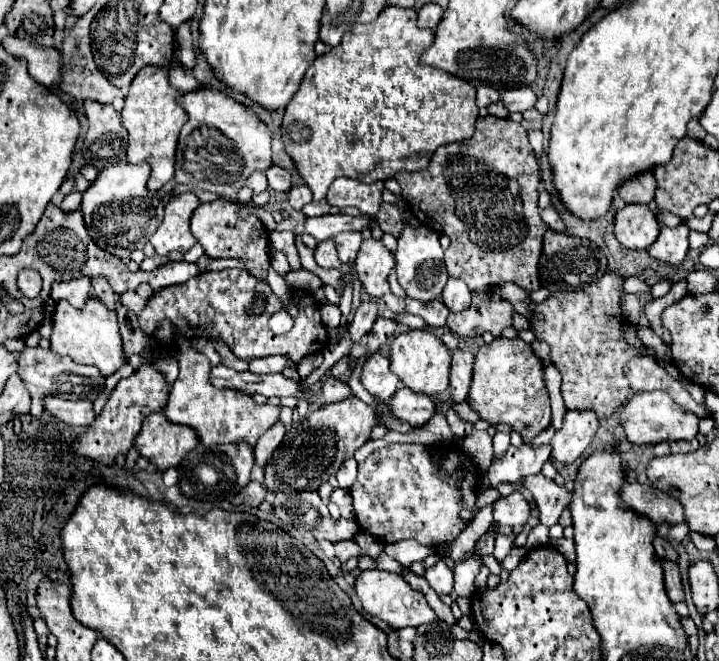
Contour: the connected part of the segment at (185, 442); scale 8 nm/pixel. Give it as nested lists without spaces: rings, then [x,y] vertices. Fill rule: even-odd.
[[[152,413],[142,423],[134,445],[158,471],[166,471],[168,467],[176,467],[198,443],[198,433],[194,433],[194,429],[166,421],[164,413]]]

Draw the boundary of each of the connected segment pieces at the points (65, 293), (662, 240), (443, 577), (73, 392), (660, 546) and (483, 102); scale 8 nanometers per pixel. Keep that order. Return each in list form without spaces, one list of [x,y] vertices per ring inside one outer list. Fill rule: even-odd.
[[[80,277],[80,279],[72,279],[72,281],[64,281],[64,283],[54,283],[50,297],[56,303],[66,299],[72,307],[82,309],[90,297],[90,279]]]
[[[664,225],[660,229],[660,237],[654,241],[648,253],[658,261],[678,265],[688,253],[688,235],[690,235],[690,229],[686,225],[678,225],[678,227]]]
[[[438,561],[434,567],[426,569],[426,581],[428,585],[438,593],[438,595],[446,595],[446,593],[452,593],[454,589],[454,575],[452,575],[452,569],[444,563],[444,561]]]
[[[24,347],[24,351],[18,357],[18,375],[22,377],[24,385],[40,391],[42,395],[56,395],[56,397],[64,397],[64,399],[88,399],[88,401],[96,401],[96,397],[102,393],[104,389],[104,377],[100,375],[100,371],[92,365],[78,365],[74,361],[70,361],[70,357],[62,357],[56,355],[52,349],[42,349],[38,347]]]
[[[656,537],[656,539],[654,539],[654,549],[656,549],[656,553],[658,553],[660,559],[666,559],[666,561],[674,561],[674,563],[678,563],[678,553],[676,553],[676,549],[672,547],[672,543],[670,543],[668,539]]]
[[[478,89],[478,108],[487,108],[490,103],[498,101],[500,93],[494,89]]]

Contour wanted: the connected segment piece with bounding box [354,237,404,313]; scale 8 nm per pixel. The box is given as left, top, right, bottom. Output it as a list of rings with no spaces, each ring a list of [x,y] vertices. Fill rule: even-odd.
[[[364,239],[356,257],[356,271],[358,271],[358,279],[362,281],[366,293],[372,299],[380,299],[386,303],[388,309],[392,309],[394,313],[404,313],[404,301],[396,299],[390,293],[388,287],[388,273],[394,265],[394,255],[384,247],[382,241],[376,239]]]

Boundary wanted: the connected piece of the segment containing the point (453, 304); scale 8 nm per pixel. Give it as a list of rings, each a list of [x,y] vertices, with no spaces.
[[[450,277],[444,291],[442,291],[442,301],[446,303],[446,307],[450,311],[458,313],[458,311],[464,311],[466,307],[470,307],[472,291],[468,289],[468,285],[464,281],[458,281],[458,279]]]

